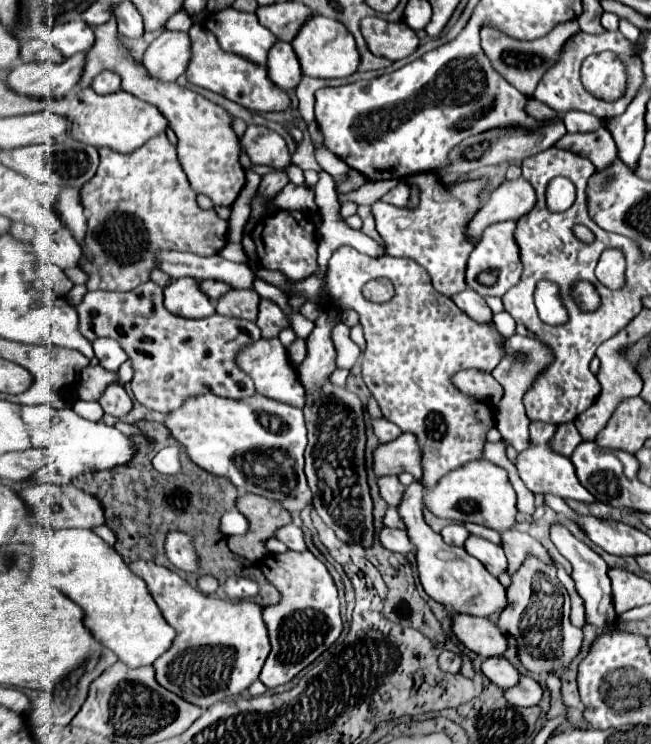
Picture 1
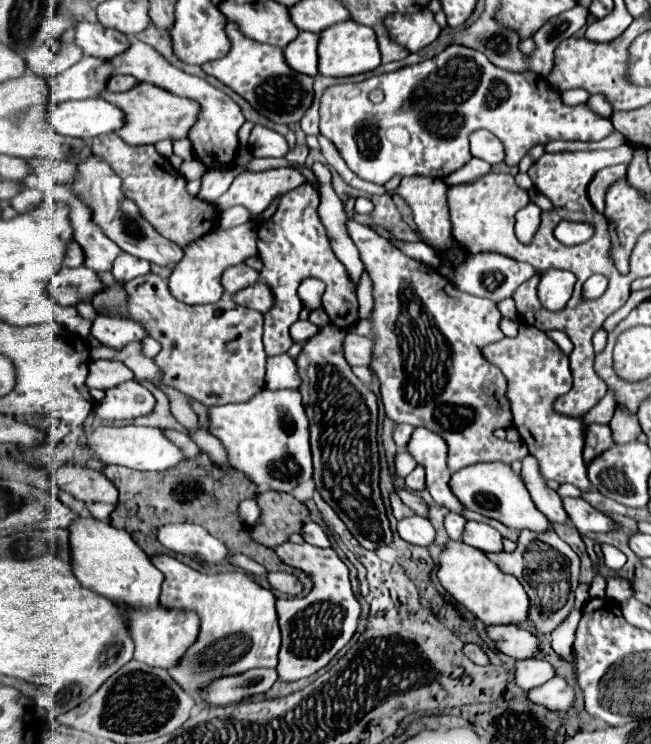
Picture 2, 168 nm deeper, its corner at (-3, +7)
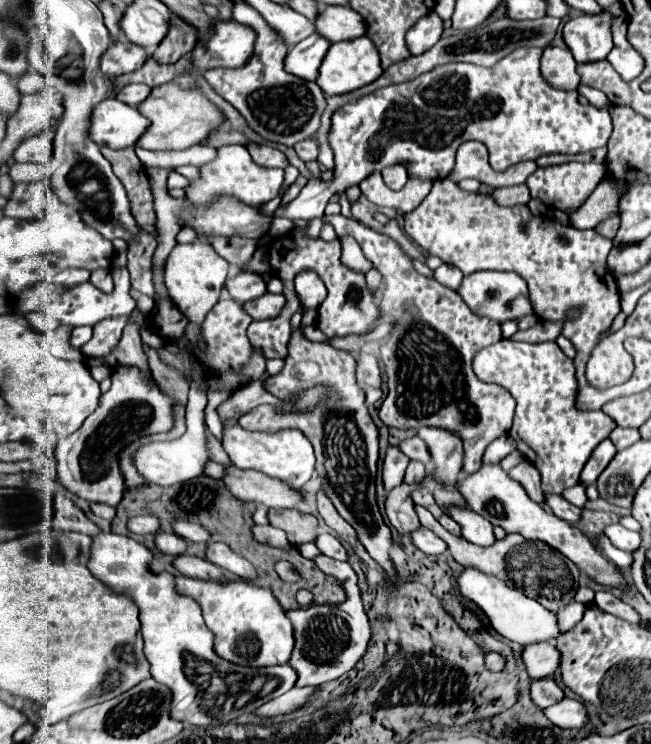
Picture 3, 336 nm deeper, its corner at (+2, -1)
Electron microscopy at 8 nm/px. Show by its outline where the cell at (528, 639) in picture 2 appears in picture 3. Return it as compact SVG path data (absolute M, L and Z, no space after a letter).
M545 642L527 644L521 650L521 660L531 678L545 678L551 676L559 666L559 652L555 646Z

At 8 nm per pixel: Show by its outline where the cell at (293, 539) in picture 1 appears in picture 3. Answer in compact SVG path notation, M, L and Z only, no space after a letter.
M329 532L317 534L315 546L321 550L321 554L325 554L329 558L335 558L335 560L347 560L349 558L345 546L333 534L329 534Z

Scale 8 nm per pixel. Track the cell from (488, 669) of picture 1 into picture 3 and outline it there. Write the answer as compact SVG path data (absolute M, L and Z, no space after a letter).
M539 678L539 680L531 680L531 700L539 706L539 708L547 708L549 704L555 704L557 700L561 700L563 690L559 688L559 684L553 678Z

